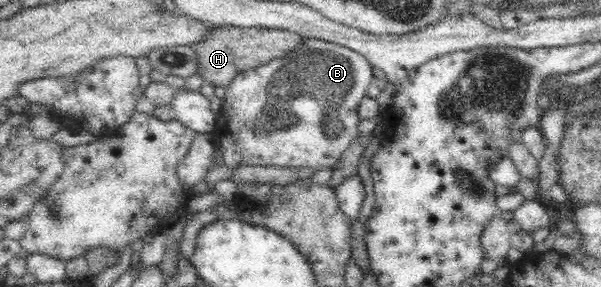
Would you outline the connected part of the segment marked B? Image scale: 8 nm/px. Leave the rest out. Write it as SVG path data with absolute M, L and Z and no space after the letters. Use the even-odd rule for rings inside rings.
M310 38L286 57L238 73L232 84L225 88L223 107L218 112L224 126L211 132L219 149L219 156L213 155L212 163L217 164L220 160L230 171L248 165L310 167L314 172L332 169L348 144L360 136L358 125L361 118L357 107L366 97L370 81L374 78L372 68L364 56L350 48Z

